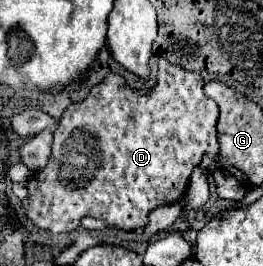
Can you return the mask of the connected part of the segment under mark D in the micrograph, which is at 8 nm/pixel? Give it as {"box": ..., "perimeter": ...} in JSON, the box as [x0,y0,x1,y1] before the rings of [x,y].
{"box":[21,60,219,234],"perimeter":[[[161,60],[159,62],[159,80],[157,80],[157,86],[151,90],[149,96],[143,96],[135,90],[131,90],[127,86],[127,82],[117,76],[117,74],[109,74],[103,84],[95,86],[91,90],[91,94],[87,96],[87,100],[83,102],[77,102],[77,104],[71,104],[63,118],[59,120],[55,132],[53,132],[53,152],[49,156],[49,162],[43,170],[39,172],[33,172],[27,180],[27,198],[21,200],[23,202],[23,208],[27,212],[27,218],[41,230],[47,230],[51,234],[61,234],[61,232],[73,232],[79,224],[81,224],[81,218],[85,216],[93,216],[93,218],[101,218],[105,220],[107,224],[113,224],[121,230],[137,230],[137,228],[143,228],[147,224],[147,216],[151,210],[155,210],[157,206],[165,206],[165,204],[175,204],[175,202],[181,202],[183,200],[183,194],[187,190],[187,180],[191,176],[191,172],[201,164],[203,156],[205,154],[211,154],[215,156],[219,152],[219,142],[217,142],[217,118],[219,118],[219,108],[217,104],[205,96],[203,92],[203,78],[199,72],[185,72],[183,68],[177,68],[177,66],[171,66],[167,60]]]}

